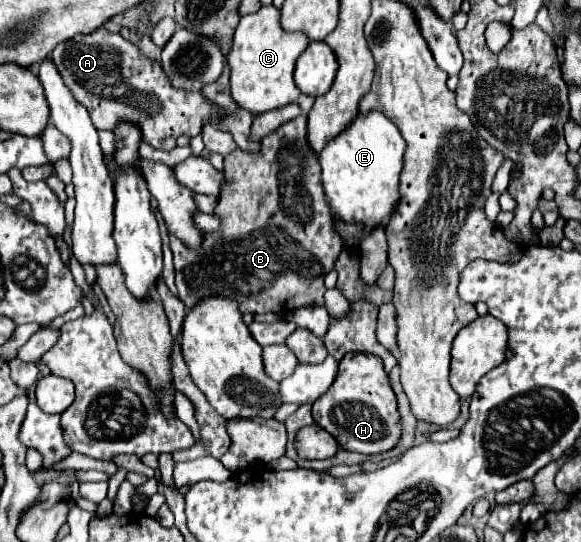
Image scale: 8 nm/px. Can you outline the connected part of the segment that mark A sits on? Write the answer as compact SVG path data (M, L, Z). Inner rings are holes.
M103 27L59 43L51 55L61 77L75 93L75 99L91 113L97 129L113 131L119 123L133 123L139 127L145 143L155 149L171 151L179 135L195 137L203 123L219 113L219 109L211 109L199 93L175 89L161 63L143 55L135 43L123 39L119 33L111 33Z

